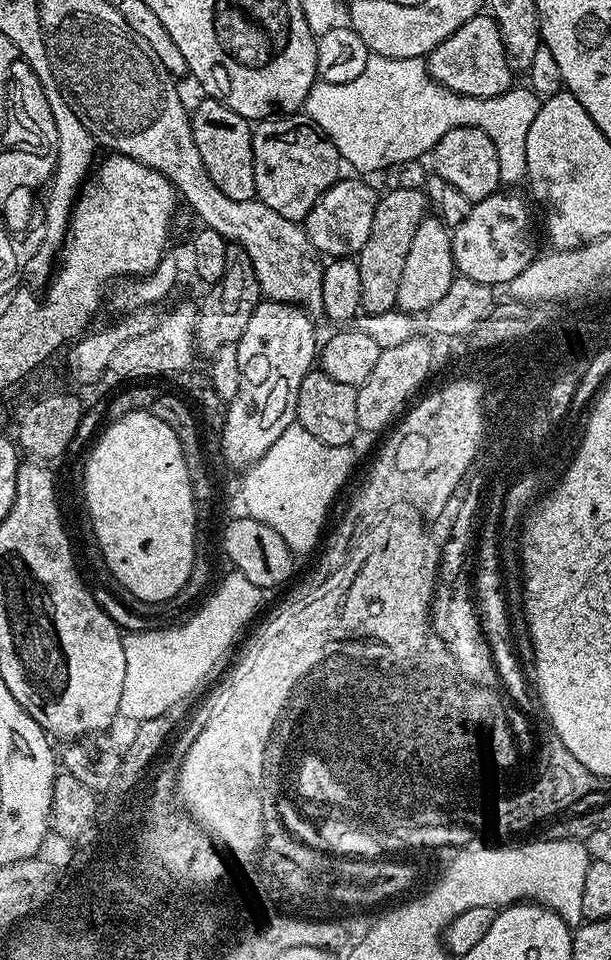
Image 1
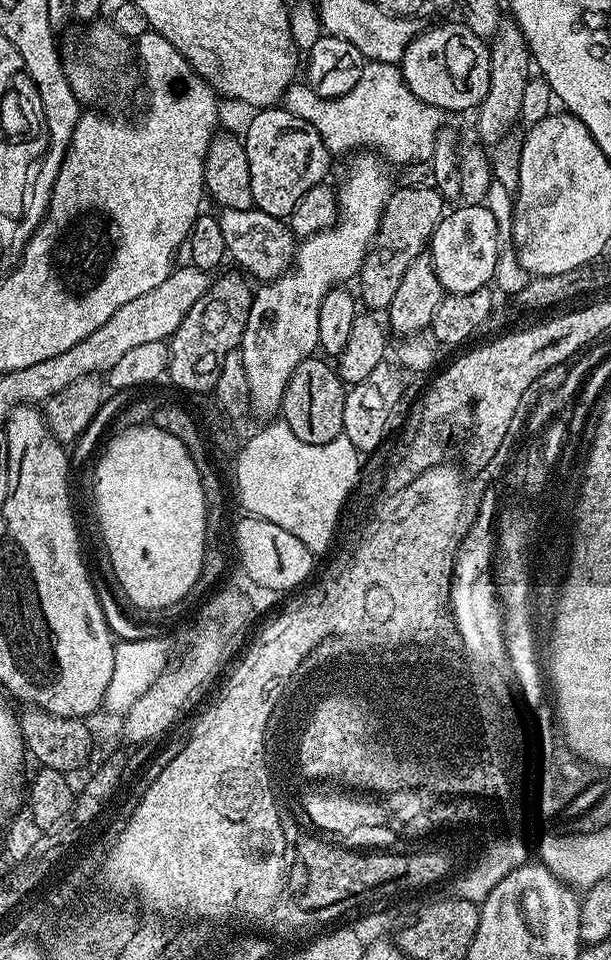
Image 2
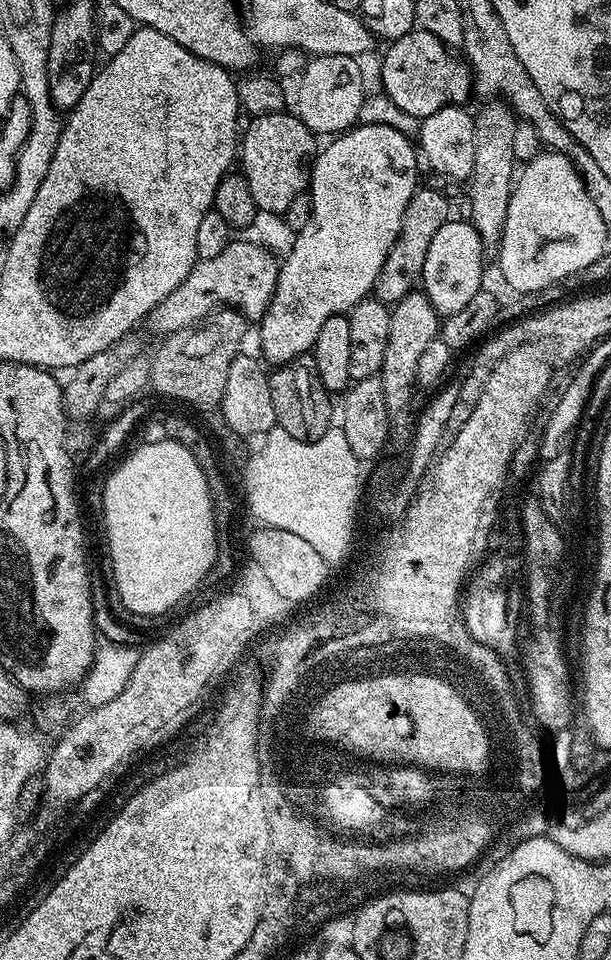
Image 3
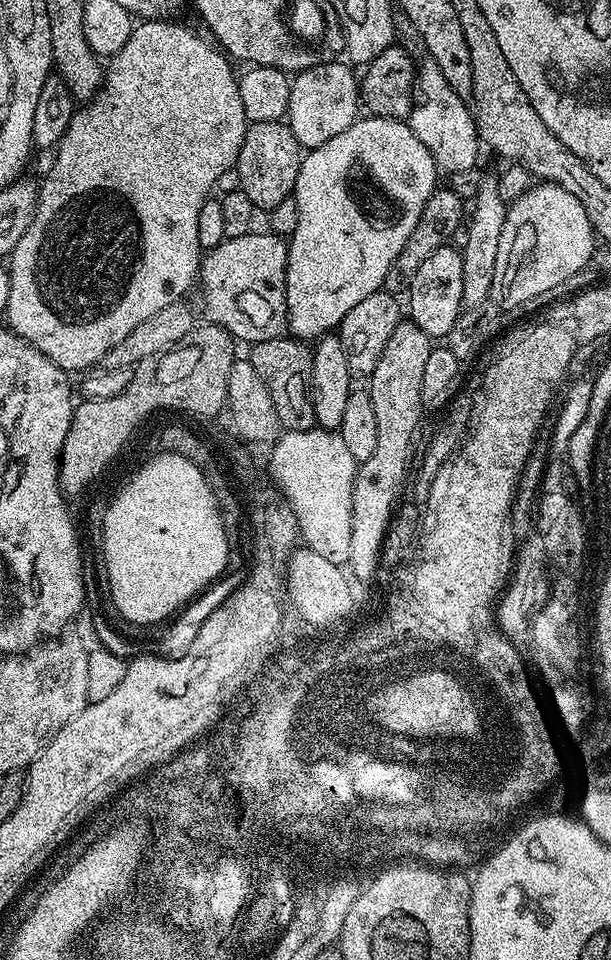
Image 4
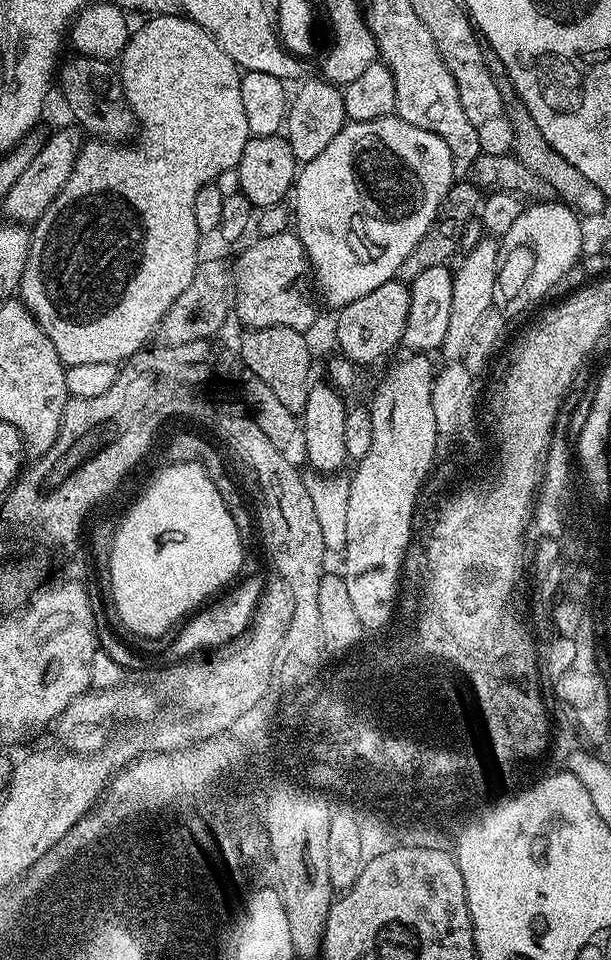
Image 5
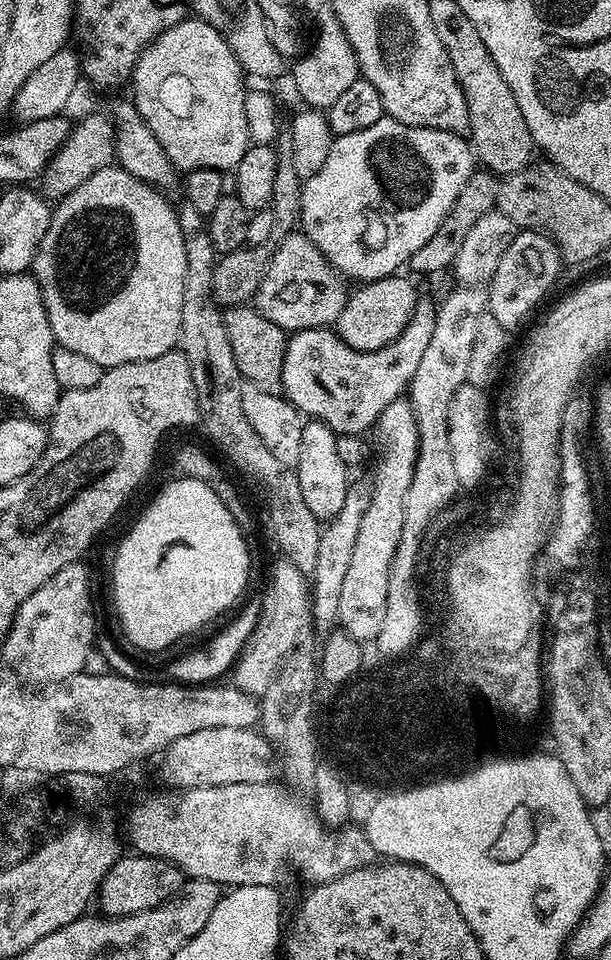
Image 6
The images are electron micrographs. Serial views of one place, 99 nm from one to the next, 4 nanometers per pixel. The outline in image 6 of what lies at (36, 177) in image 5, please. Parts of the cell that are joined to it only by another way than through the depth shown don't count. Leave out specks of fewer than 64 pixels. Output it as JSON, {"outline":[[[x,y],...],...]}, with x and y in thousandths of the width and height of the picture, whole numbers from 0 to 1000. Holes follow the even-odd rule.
{"outline":[[[157,117],[152,121],[137,121],[128,124],[118,130],[118,139],[108,144],[108,148],[101,148],[101,152],[88,161],[79,166],[79,172],[72,175],[69,182],[62,188],[62,196],[67,201],[80,209],[97,210],[105,205],[113,204],[121,198],[128,198],[128,194],[134,194],[134,190],[141,190],[141,185],[147,185],[147,181],[154,181],[160,177],[178,174],[185,170],[190,160],[190,130],[183,128],[175,120],[170,121],[164,117]]]}

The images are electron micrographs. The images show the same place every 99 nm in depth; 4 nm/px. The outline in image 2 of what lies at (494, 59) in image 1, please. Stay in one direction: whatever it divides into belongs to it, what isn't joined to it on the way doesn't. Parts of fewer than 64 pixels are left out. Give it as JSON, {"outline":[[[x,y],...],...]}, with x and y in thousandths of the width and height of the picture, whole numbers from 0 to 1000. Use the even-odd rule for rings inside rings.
{"outline":[[[758,23],[727,25],[722,29],[682,32],[664,48],[651,68],[661,88],[691,106],[717,111],[732,119],[766,117],[784,113],[795,94],[802,94],[805,55],[794,39],[776,35]]]}

